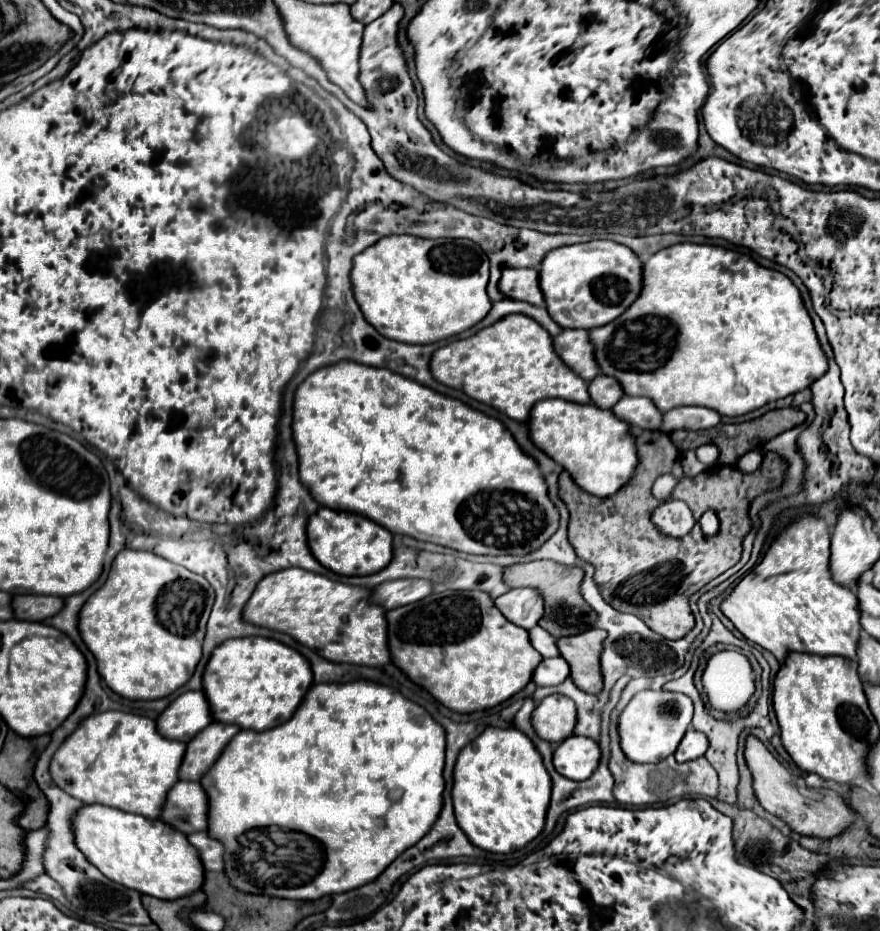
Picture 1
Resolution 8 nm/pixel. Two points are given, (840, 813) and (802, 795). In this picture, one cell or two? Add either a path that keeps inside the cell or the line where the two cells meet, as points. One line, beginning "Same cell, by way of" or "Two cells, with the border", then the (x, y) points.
Same cell, by way of (819, 806)

